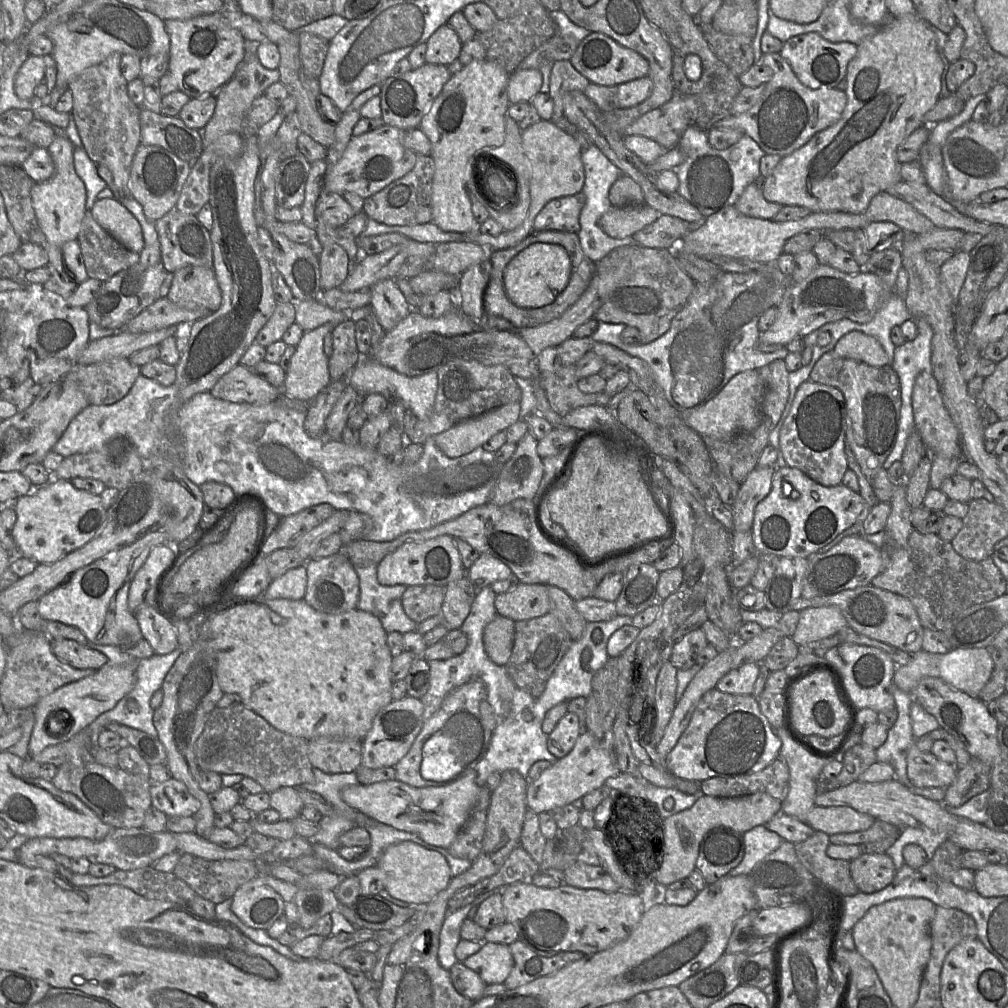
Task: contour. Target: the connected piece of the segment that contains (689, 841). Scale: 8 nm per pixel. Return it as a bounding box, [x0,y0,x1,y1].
[651,792,781,886]

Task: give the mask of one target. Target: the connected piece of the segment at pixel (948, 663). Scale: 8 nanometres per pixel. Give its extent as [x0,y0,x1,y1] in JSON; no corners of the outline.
[893,648,994,698]

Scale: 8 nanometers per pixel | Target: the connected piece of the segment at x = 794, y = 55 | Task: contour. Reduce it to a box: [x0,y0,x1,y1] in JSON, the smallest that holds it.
[779,32,857,89]

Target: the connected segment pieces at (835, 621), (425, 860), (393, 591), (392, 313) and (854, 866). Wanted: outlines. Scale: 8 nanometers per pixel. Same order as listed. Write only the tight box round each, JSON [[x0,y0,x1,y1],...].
[[791,606,848,646],[377,841,453,906],[354,563,417,634],[370,278,410,332],[849,853,897,893]]

